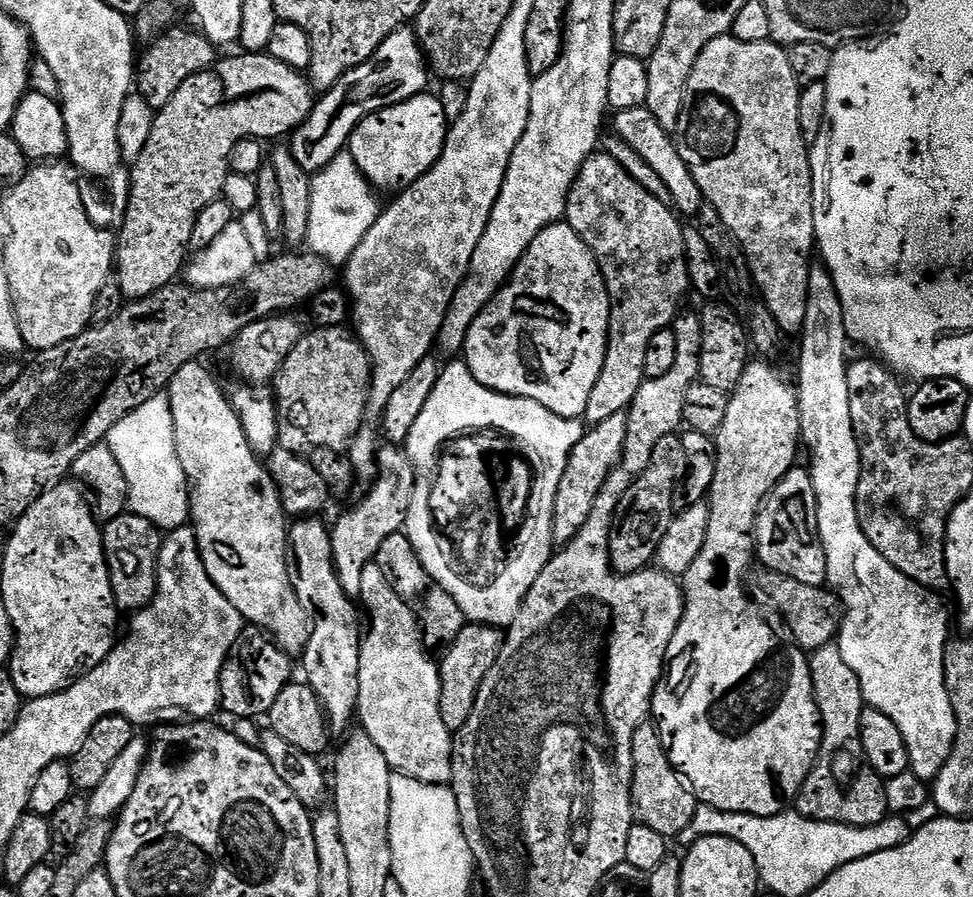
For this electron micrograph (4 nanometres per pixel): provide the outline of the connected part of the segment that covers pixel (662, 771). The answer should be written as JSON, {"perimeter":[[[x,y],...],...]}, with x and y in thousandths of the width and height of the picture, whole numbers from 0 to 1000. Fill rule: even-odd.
{"perimeter":[[[663,805],[652,814],[652,867],[650,868],[650,903],[657,918],[668,921],[668,925],[676,925],[683,934],[698,934],[701,925],[709,921],[717,900],[714,883],[707,876],[706,870],[695,860],[689,849],[687,837],[680,832],[678,813],[673,806]]]}

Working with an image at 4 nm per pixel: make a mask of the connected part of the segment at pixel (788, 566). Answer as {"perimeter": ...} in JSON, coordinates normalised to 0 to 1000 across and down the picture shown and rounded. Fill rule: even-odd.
{"perimeter":[[[815,520],[785,559],[775,590],[776,619],[784,632],[842,656],[851,645],[849,618],[841,595],[835,527],[829,521],[822,521]]]}

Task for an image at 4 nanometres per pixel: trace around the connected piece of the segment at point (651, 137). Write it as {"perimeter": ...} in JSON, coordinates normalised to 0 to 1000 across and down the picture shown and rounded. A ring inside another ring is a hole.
{"perimeter":[[[665,118],[633,125],[631,132],[634,143],[632,146],[637,155],[643,157],[652,167],[656,167],[656,172],[660,172],[660,176],[664,176],[664,181],[676,193],[676,198],[684,203],[694,235],[699,239],[718,236],[726,226],[724,214],[717,207],[717,203],[713,203],[713,194],[709,194],[705,181],[701,181],[701,172],[697,172],[692,148],[686,147],[678,139],[676,132],[672,132],[672,127]]]}

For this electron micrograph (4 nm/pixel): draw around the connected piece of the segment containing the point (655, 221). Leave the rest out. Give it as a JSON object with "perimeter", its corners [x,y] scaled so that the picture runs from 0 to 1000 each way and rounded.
{"perimeter":[[[605,181],[596,186],[580,235],[584,251],[595,261],[598,270],[602,270],[602,274],[606,274],[617,298],[617,304],[621,307],[625,330],[629,334],[625,385],[623,399],[619,404],[619,417],[615,417],[615,426],[610,426],[610,436],[606,439],[606,448],[602,448],[599,462],[599,467],[608,475],[650,452],[652,439],[656,439],[664,423],[664,386],[668,386],[668,377],[672,377],[676,368],[690,366],[691,358],[700,351],[699,338],[702,337],[703,329],[708,329],[709,326],[707,289],[703,273],[704,251],[699,250],[700,242],[688,229],[678,227],[676,221],[672,221],[655,205],[640,203],[641,205],[629,205],[625,210],[624,190],[612,187],[610,183]]]}

